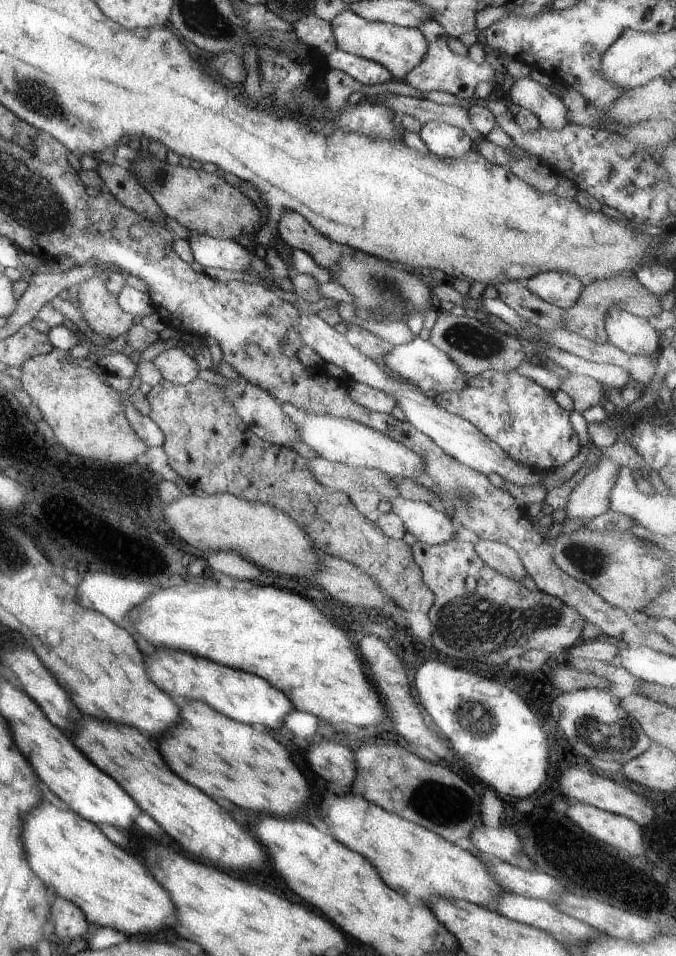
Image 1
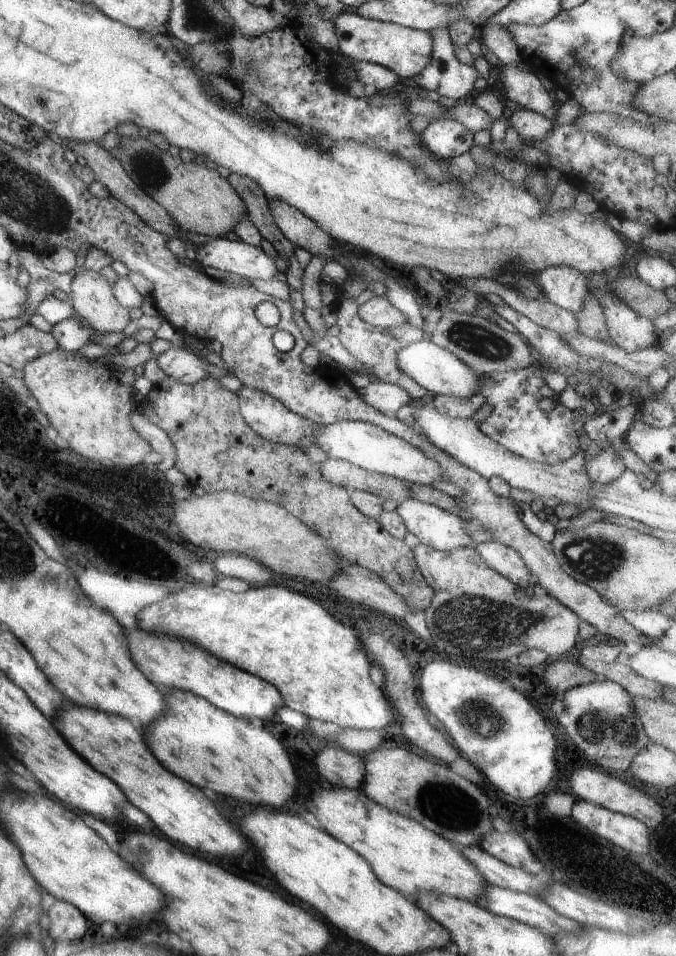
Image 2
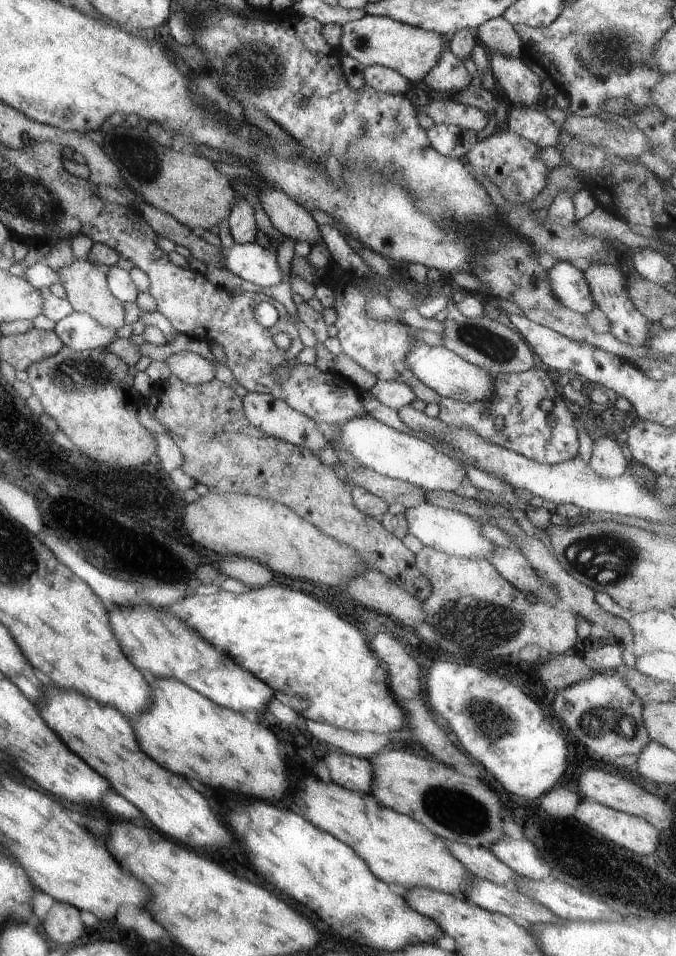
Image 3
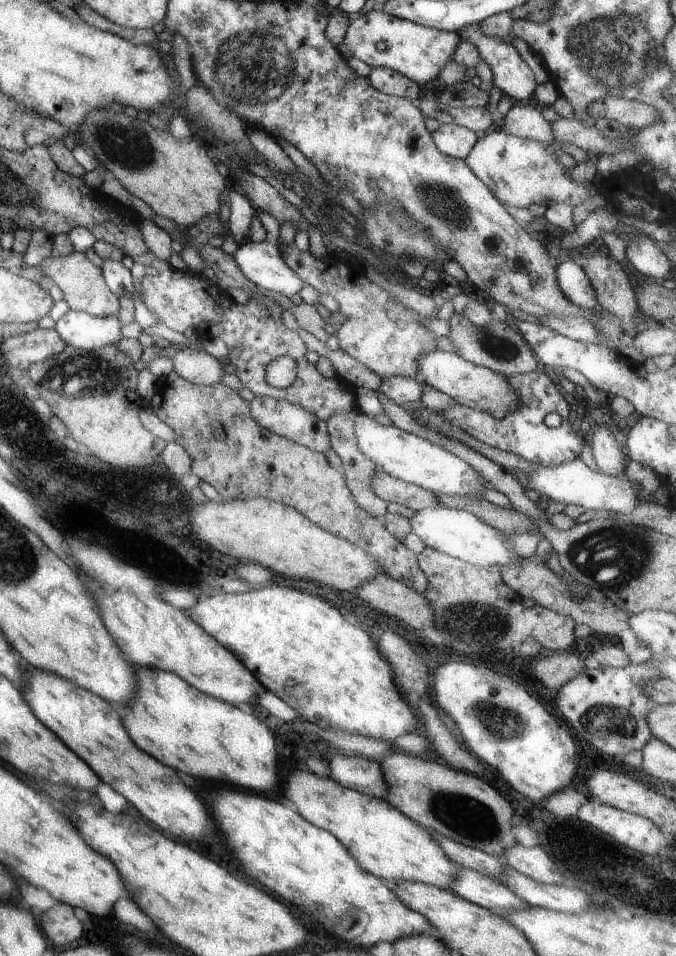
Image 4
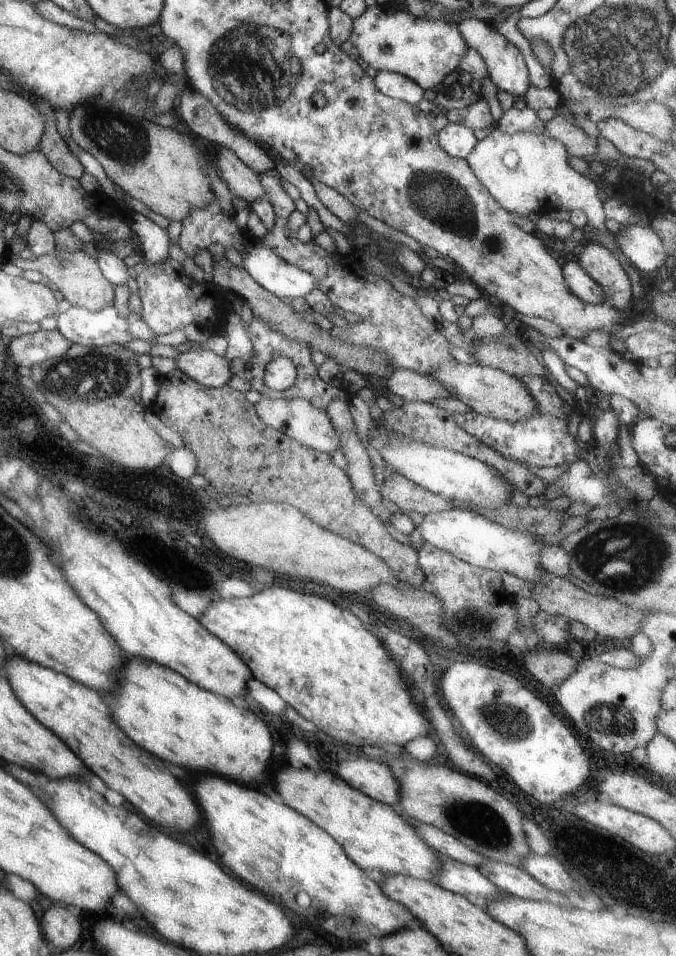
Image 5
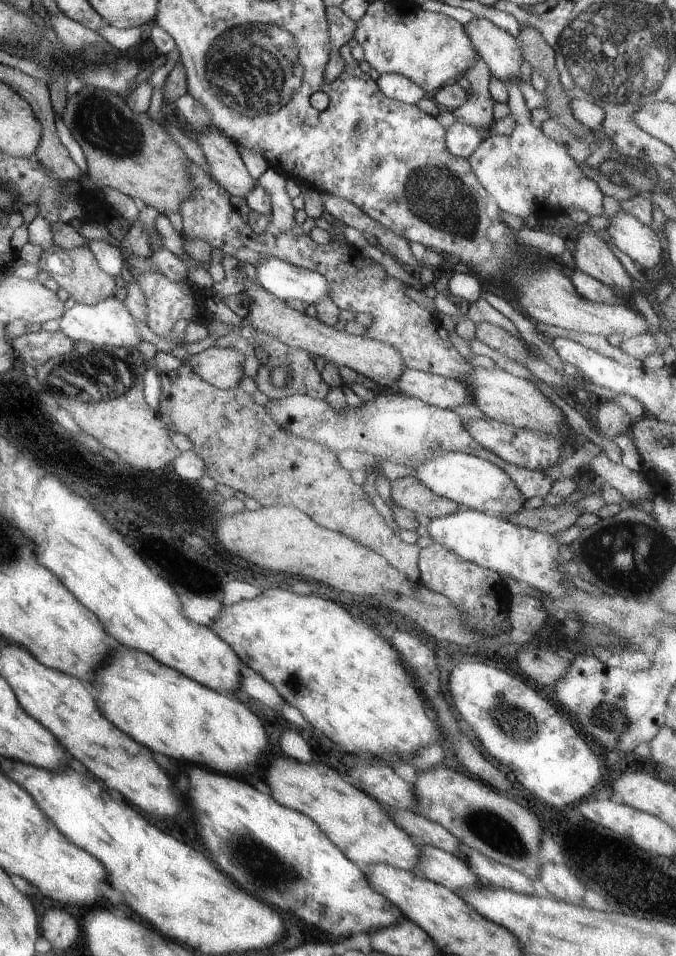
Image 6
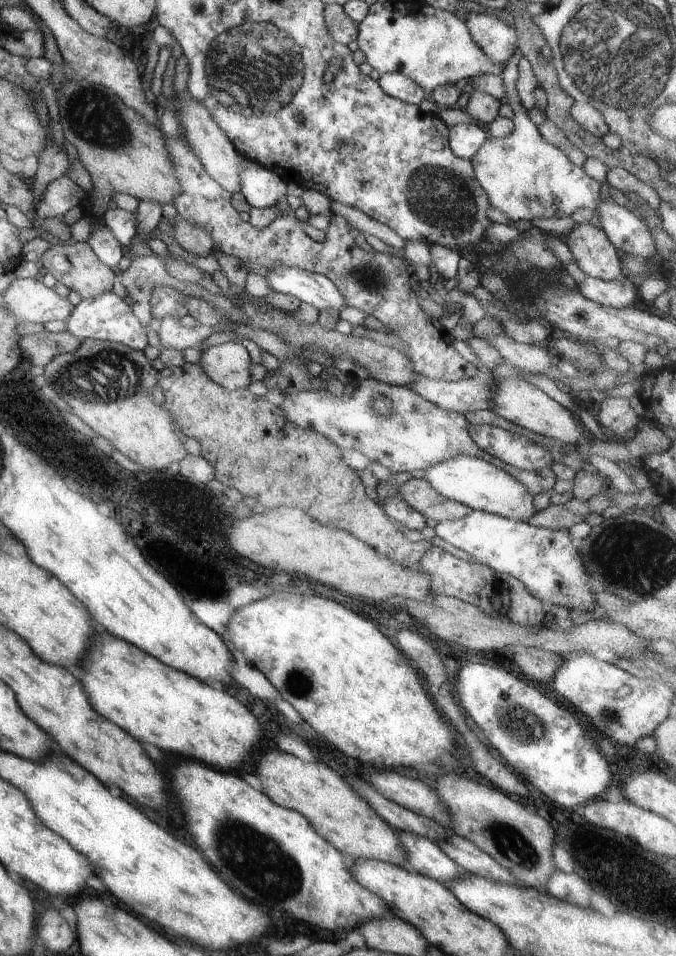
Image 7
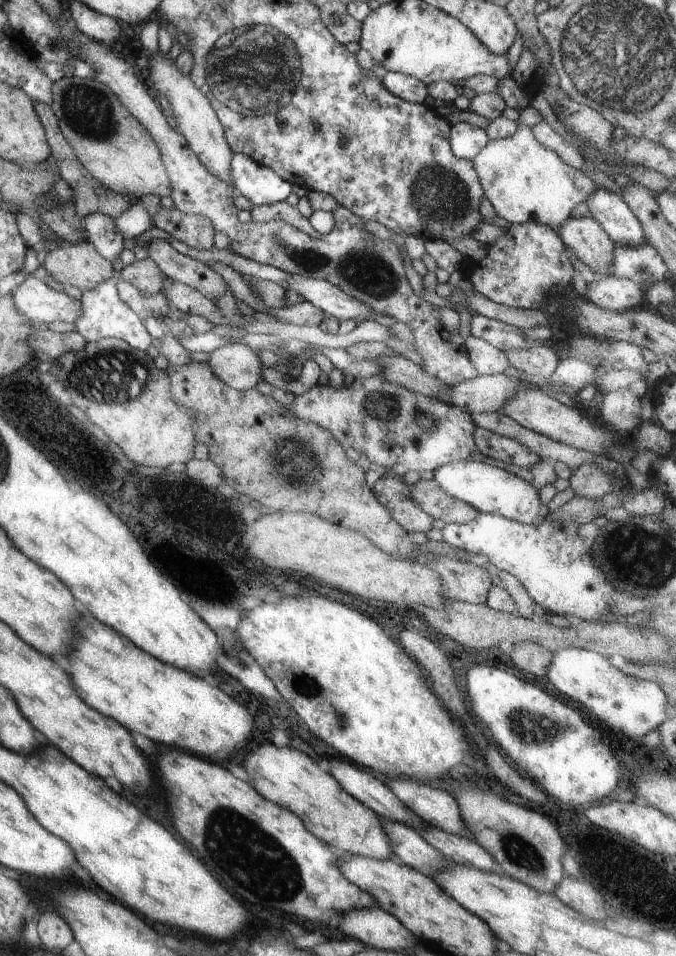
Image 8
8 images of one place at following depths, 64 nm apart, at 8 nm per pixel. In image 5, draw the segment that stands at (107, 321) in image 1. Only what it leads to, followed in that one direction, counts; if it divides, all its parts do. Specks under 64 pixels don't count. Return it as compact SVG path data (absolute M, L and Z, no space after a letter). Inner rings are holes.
M56 248L48 254L40 255L36 260L23 259L19 254L15 254L12 255L10 263L23 271L35 270L48 277L50 283L56 284L65 300L74 307L84 307L88 311L96 312L105 306L113 305L115 286L102 274L97 260L86 251L66 252Z

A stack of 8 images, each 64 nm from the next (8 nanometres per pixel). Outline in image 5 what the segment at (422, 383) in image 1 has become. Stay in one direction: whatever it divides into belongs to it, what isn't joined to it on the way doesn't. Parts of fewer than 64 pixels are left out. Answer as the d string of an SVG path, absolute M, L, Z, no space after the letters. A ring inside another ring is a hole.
M452 360L443 363L432 373L428 372L426 375L437 378L455 394L455 398L470 406L472 411L485 417L516 423L530 419L538 409L535 398L523 380L496 367L468 365Z

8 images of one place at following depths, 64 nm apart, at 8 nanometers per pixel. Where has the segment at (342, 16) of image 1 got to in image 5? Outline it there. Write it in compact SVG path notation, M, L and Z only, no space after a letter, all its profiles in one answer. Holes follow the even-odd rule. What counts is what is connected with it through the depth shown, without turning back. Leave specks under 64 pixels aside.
M393 4L368 6L366 12L353 20L349 38L359 50L362 60L377 71L390 71L410 78L429 95L448 74L460 71L461 58L469 46L461 37L459 23L417 17L401 11Z

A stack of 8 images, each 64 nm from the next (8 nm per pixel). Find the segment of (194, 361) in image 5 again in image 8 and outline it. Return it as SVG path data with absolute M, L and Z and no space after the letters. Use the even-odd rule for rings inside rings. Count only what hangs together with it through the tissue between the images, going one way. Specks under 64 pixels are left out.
M231 342L217 348L207 363L220 380L239 391L256 390L256 384L263 380L258 351L242 343Z

